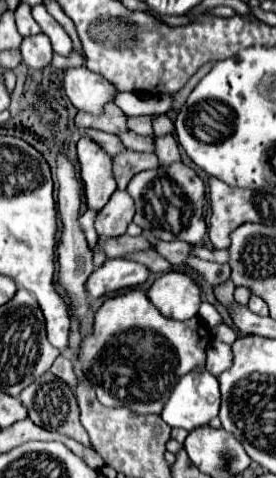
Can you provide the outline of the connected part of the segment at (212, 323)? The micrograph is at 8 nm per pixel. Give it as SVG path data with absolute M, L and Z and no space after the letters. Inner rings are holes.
M202 302L202 304L200 304L200 312L198 312L198 316L202 318L202 322L204 322L208 328L216 328L218 324L224 322L222 316L218 314L218 310L216 310L212 304L208 304L208 302Z

